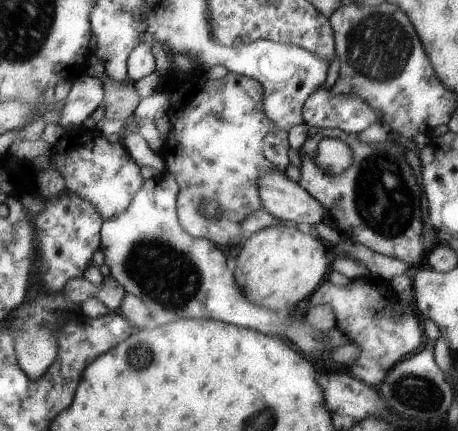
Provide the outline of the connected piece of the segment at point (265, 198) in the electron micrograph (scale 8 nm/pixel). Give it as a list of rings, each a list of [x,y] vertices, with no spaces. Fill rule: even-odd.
[[[268,173],[260,180],[260,196],[263,203],[262,208],[266,209],[278,222],[299,224],[308,223],[315,226],[327,217],[324,204],[307,191],[303,186],[294,183],[286,174]]]

